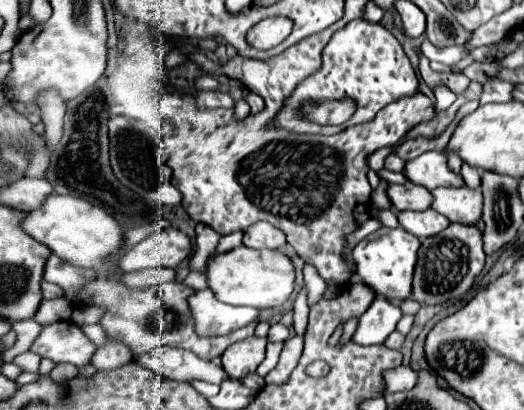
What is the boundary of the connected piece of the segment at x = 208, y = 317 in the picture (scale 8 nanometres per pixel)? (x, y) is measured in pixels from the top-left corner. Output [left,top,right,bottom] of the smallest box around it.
[188,289,258,337]

